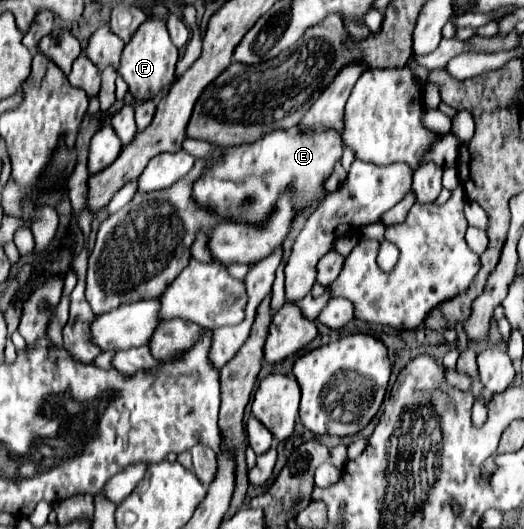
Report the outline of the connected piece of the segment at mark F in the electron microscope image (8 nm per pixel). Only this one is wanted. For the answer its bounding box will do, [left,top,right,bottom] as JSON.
[119,20,179,100]

